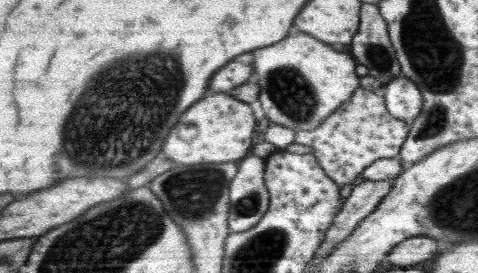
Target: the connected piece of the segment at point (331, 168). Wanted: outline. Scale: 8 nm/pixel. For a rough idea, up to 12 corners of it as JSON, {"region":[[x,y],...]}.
{"region":[[362,86],[296,131],[341,188],[398,157],[409,126]]}

